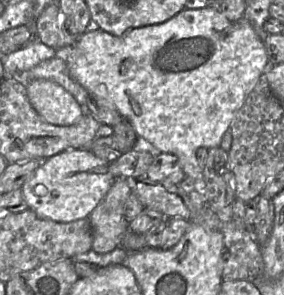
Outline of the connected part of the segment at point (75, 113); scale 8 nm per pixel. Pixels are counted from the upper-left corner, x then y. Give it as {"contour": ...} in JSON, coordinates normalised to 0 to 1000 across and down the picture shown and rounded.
{"contour":[[[127,268],[92,292],[113,363],[169,417],[243,427],[296,386],[278,349],[215,288],[162,268]]]}

